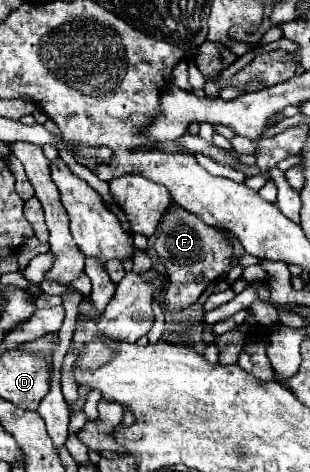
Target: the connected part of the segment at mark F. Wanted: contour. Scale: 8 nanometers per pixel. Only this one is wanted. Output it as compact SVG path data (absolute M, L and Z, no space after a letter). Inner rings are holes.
M174 205L162 221L162 229L154 241L154 249L162 257L168 275L164 295L168 309L182 309L196 303L202 291L208 287L208 283L212 283L214 279L218 279L222 273L228 271L228 263L232 257L232 245L224 241L220 229L208 227L196 215Z

